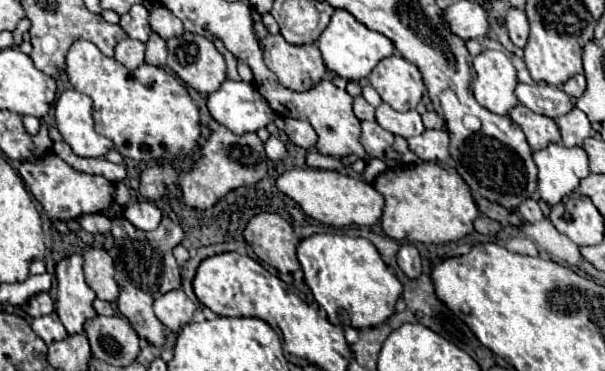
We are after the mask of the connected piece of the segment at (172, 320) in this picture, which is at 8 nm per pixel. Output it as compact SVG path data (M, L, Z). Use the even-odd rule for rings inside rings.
M174 289L164 293L154 301L154 313L172 333L178 333L184 325L192 321L196 305L182 293L182 289Z

